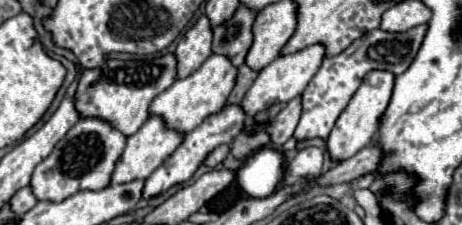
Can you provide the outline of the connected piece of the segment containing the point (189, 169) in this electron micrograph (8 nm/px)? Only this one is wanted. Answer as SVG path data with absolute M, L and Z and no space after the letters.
M225 105L221 111L209 115L199 127L195 127L191 133L185 135L183 143L175 149L175 153L161 165L157 167L149 179L145 179L145 187L143 187L143 197L149 199L149 197L155 197L163 191L167 191L169 187L177 185L177 183L183 183L183 181L189 181L193 177L193 173L197 171L197 167L203 163L203 157L207 157L207 153L211 149L215 149L217 145L223 145L223 143L231 143L245 127L245 121L247 121L247 113L243 111L241 105Z

